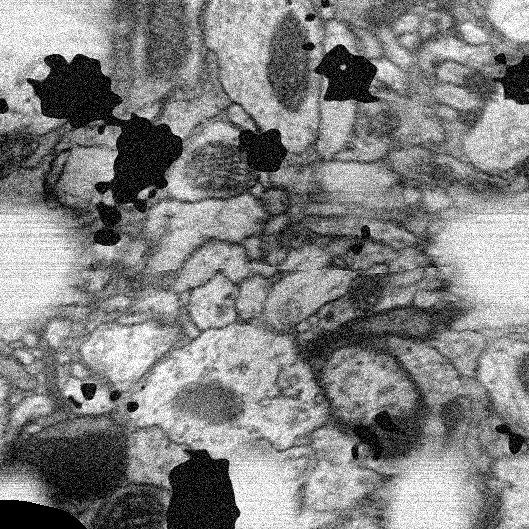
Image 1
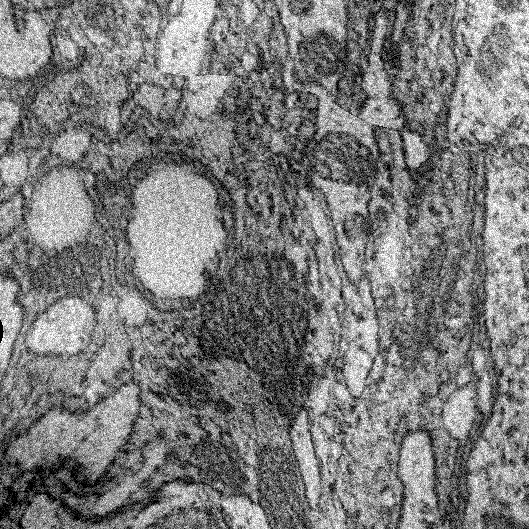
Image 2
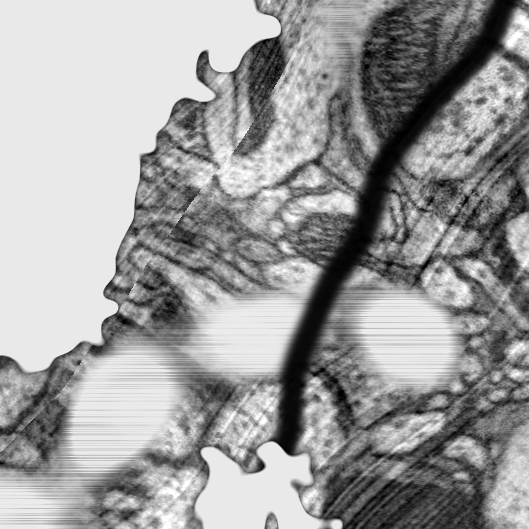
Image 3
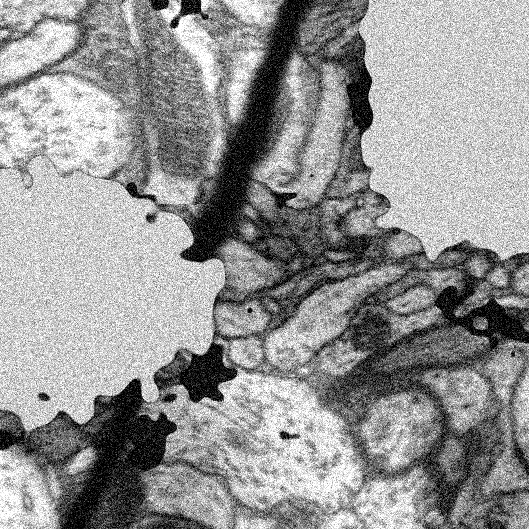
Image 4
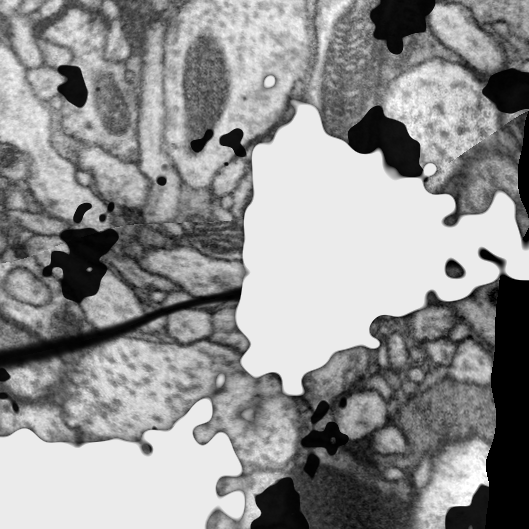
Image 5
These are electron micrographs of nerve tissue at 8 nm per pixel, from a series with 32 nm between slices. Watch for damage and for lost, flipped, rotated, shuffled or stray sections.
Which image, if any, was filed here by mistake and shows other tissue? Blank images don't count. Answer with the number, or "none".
2

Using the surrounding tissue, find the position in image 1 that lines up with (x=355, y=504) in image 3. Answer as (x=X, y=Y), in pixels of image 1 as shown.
(x=101, y=456)

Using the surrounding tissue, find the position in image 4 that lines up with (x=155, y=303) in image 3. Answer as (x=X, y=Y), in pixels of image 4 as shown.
(x=383, y=312)

